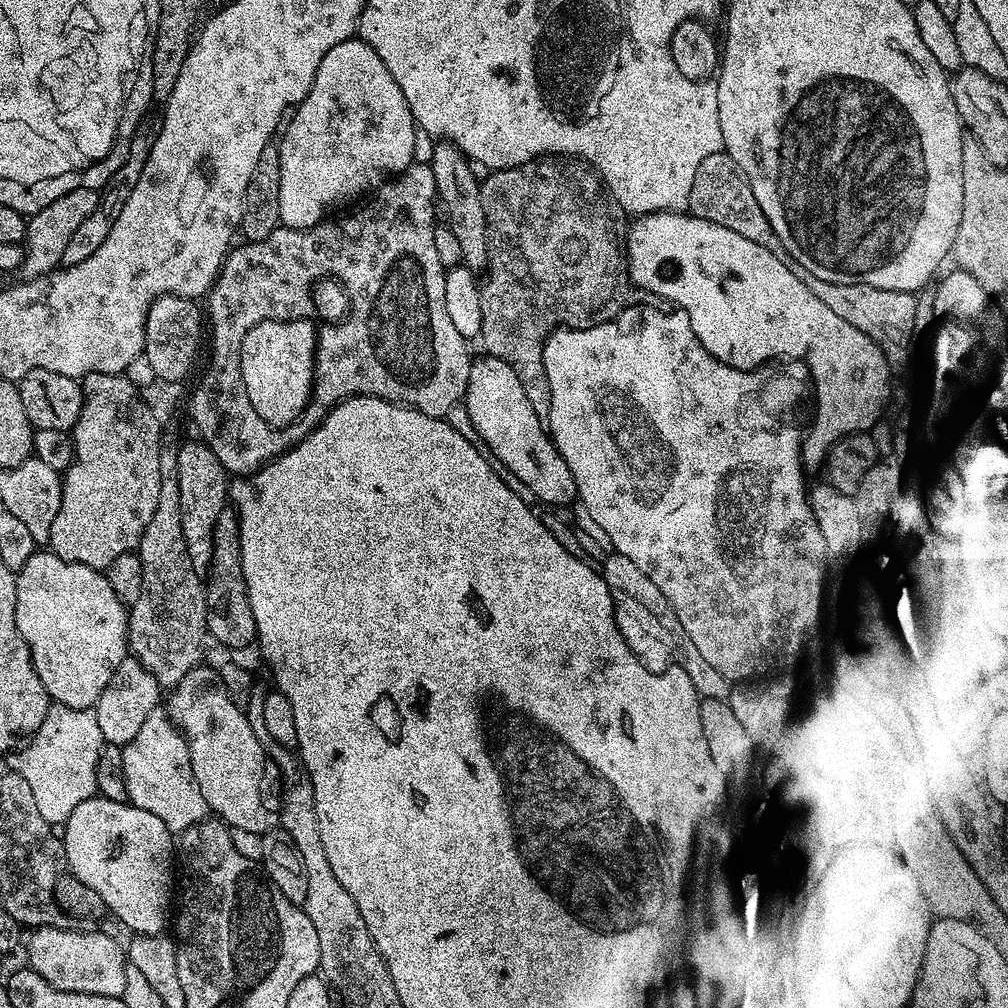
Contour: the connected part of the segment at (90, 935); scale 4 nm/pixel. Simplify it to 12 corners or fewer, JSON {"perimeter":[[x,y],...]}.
{"perimeter":[[42,926],[27,967],[50,986],[123,997],[126,952],[104,932]]}

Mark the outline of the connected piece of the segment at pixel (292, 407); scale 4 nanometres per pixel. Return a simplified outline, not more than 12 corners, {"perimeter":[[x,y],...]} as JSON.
{"perimeter":[[263,320],[243,336],[250,404],[285,428],[312,395],[318,330]]}

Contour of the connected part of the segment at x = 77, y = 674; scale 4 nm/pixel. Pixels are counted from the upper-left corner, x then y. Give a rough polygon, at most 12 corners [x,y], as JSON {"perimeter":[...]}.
{"perimeter":[[37,550],[14,622],[49,701],[95,709],[130,652],[99,568]]}

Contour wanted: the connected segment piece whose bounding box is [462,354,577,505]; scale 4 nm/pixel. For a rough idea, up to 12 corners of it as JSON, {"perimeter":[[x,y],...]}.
{"perimeter":[[473,359],[462,401],[479,443],[544,504],[574,474],[518,374]]}

